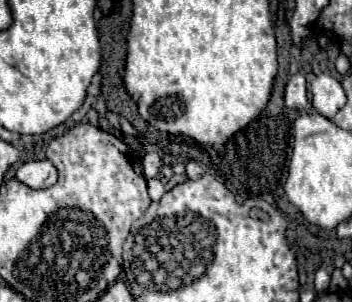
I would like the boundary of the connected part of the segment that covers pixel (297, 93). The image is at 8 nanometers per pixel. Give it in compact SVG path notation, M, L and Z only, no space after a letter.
M291 75L285 85L285 105L289 109L305 109L309 105L307 99L307 87L303 75Z

